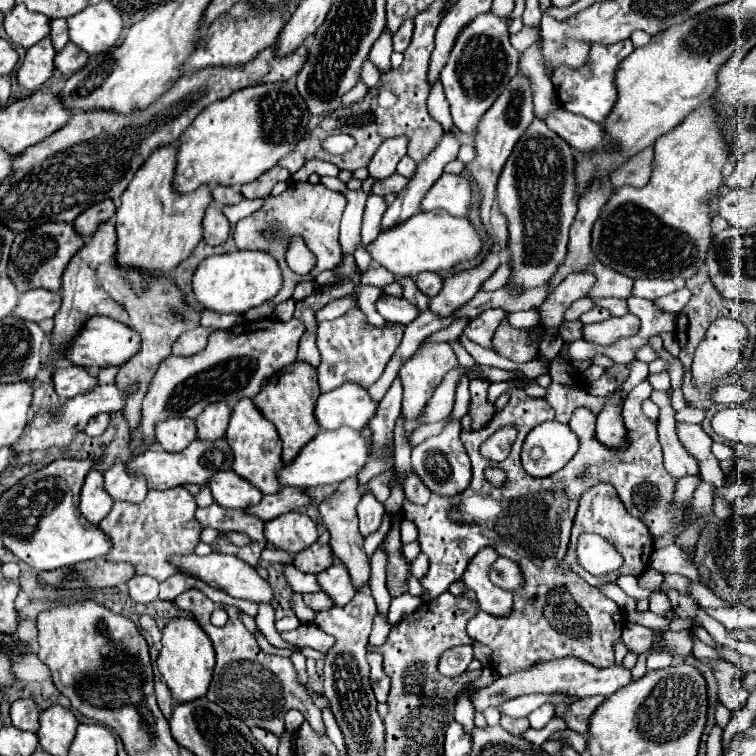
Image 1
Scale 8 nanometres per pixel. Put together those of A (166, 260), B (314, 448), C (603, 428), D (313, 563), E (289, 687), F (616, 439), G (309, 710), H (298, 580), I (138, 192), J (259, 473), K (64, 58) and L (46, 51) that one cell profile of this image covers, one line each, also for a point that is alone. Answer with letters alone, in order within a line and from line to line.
A I
B
C F
D
E G
H
J
K
L

